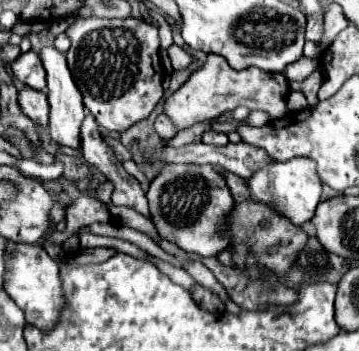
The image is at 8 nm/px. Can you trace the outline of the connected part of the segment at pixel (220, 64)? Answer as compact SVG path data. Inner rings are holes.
M209 54L205 64L195 70L189 80L167 98L165 114L173 120L179 128L189 128L197 122L215 120L221 114L235 110L237 106L245 106L249 110L263 110L269 120L277 120L287 114L287 94L289 94L289 80L281 74L263 72L259 68L247 70L233 70L223 56Z

